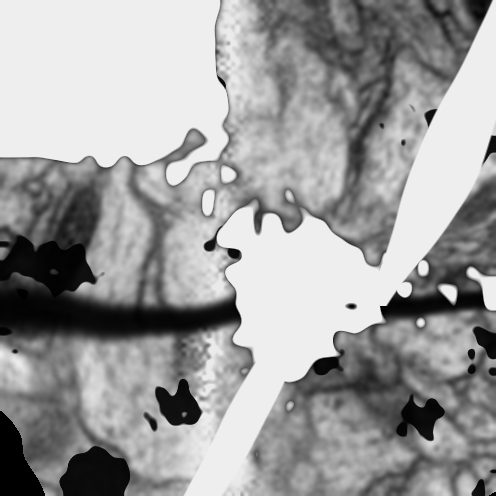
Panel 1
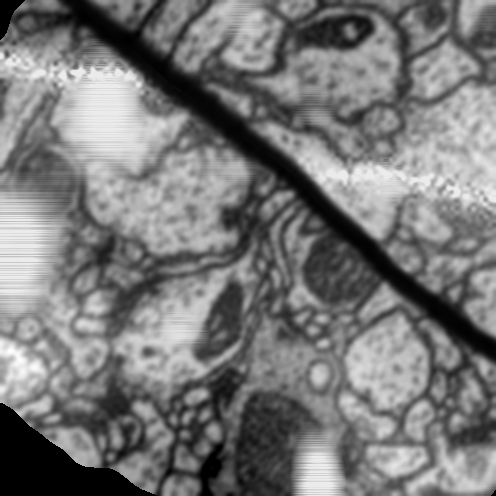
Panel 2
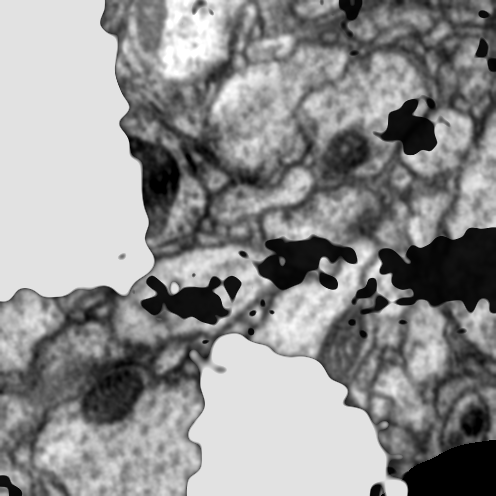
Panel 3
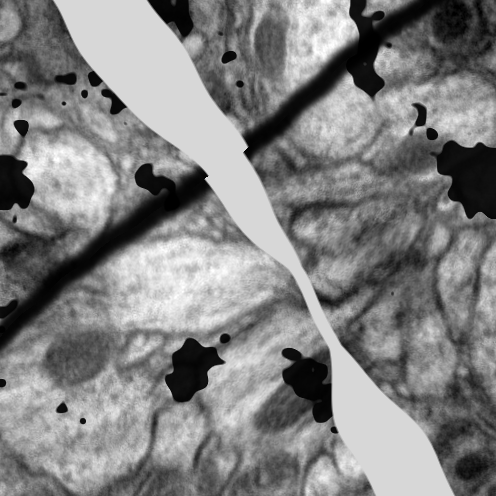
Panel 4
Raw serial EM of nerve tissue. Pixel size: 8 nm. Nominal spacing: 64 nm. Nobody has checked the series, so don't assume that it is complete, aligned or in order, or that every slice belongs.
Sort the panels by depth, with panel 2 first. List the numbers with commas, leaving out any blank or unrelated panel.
2, 4, 1, 3

